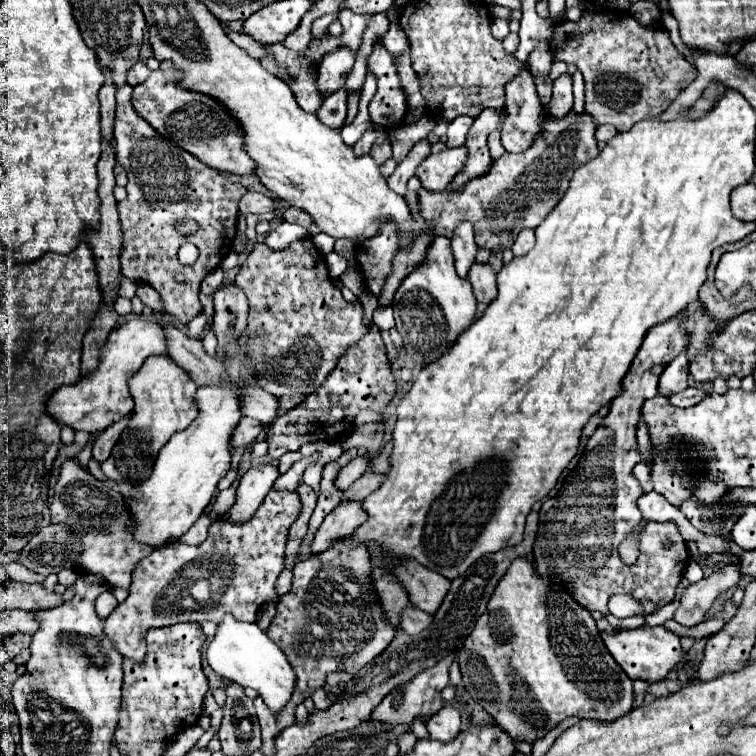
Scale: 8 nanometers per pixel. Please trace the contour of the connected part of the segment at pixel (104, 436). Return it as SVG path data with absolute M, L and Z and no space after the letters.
M127 414L127 416L125 416L123 420L119 420L119 422L111 424L111 428L103 430L103 432L97 436L95 446L93 446L93 458L95 458L95 460L101 462L101 460L109 458L109 452L111 452L113 444L119 440L121 432L129 426L129 418L131 418L131 414Z

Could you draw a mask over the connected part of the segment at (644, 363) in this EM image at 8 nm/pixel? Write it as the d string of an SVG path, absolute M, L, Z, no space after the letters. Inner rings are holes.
M685 310L679 316L673 316L671 320L665 320L663 324L657 324L655 328L651 328L627 372L627 376L621 382L621 394L611 402L611 410L609 414L603 418L601 426L595 430L595 434L587 440L587 446L583 450L583 462L577 462L577 466L569 472L569 476L565 478L561 490L557 492L557 496L549 498L543 502L541 506L541 520L539 520L539 532L537 532L537 540L533 546L533 556L537 562L537 572L541 576L547 576L547 568L551 570L551 574L555 574L565 588L571 592L571 596L589 612L599 610L605 614L605 618L617 626L617 628L639 628L645 620L647 614L657 612L659 608L663 608L665 604L669 604L675 598L675 590L677 584L691 560L689 550L687 550L686 541L681 537L679 530L675 524L657 524L657 522L645 522L645 526L641 526L641 514L639 510L633 506L635 500L643 494L643 490L639 488L639 482L633 478L631 470L637 462L641 462L641 456L637 452L637 438L635 438L635 430L637 430L637 422L641 416L641 406L647 398L653 398L659 390L657 390L657 382L659 382L659 374L665 370L665 366L687 348L687 330L683 328L685 324ZM575 488L605 488L601 494L581 494L575 496ZM627 536L635 536L641 544L641 556L637 556L637 562L633 566L627 566L621 558L619 558L619 544L627 538ZM615 594L629 594L633 596L641 606L643 606L643 614L639 616L629 616L629 618L615 618L613 614L607 612L607 600Z

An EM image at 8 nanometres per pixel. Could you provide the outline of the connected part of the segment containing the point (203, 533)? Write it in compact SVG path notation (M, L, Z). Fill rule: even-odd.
M205 512L205 514L201 514L199 516L199 520L191 526L191 530L189 532L185 532L181 538L179 538L179 542L187 542L187 544L201 544L205 538L207 538L207 530L209 530L209 526L211 526L211 516Z

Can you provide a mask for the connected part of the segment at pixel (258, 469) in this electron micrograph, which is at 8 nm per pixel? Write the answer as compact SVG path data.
M271 462L249 468L241 476L241 484L237 488L237 502L229 508L227 518L231 522L247 522L261 506L261 502L265 500L267 492L271 490L277 478L279 478L279 468Z

